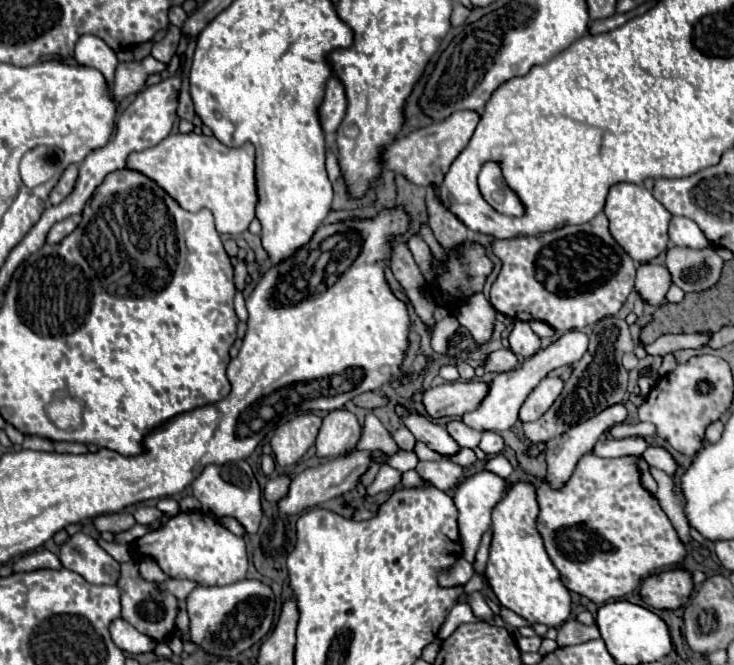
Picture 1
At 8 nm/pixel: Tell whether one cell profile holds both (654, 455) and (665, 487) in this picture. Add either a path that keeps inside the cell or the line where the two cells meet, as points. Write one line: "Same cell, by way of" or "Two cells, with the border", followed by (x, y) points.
Two cells, with the border (650, 467), (657, 468), (659, 471), (662, 472), (666, 472), (668, 476), (672, 477)

